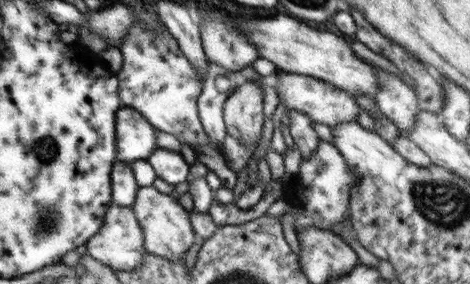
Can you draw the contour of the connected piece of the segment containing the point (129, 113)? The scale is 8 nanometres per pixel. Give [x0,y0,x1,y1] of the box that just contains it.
[117,107,158,162]

